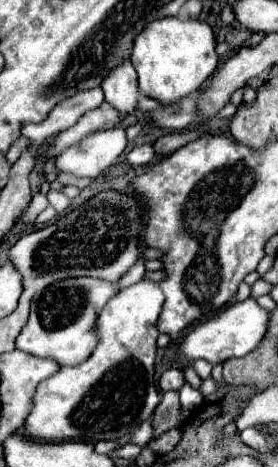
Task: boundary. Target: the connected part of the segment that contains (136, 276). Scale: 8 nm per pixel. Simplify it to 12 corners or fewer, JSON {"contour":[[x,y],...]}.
{"contour":[[146,257],[118,281],[120,287],[128,287],[140,281],[146,273]]}

